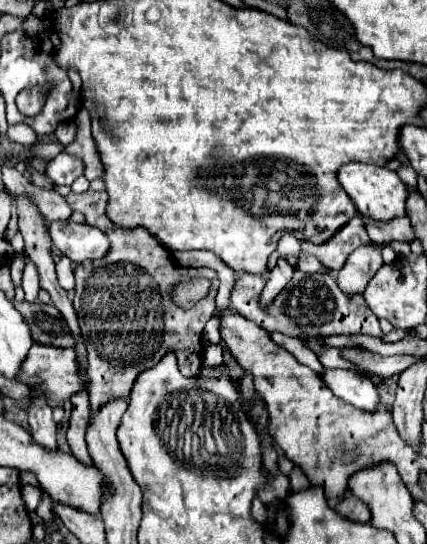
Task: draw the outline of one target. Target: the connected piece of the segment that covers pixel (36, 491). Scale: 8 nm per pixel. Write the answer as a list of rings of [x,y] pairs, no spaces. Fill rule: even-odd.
[[[24,485],[22,487],[22,499],[24,499],[24,503],[26,503],[26,509],[28,509],[28,513],[30,513],[30,519],[32,519],[32,523],[36,523],[36,507],[40,505],[40,501],[42,501],[42,495],[46,495],[46,491],[40,487],[40,485]]]

